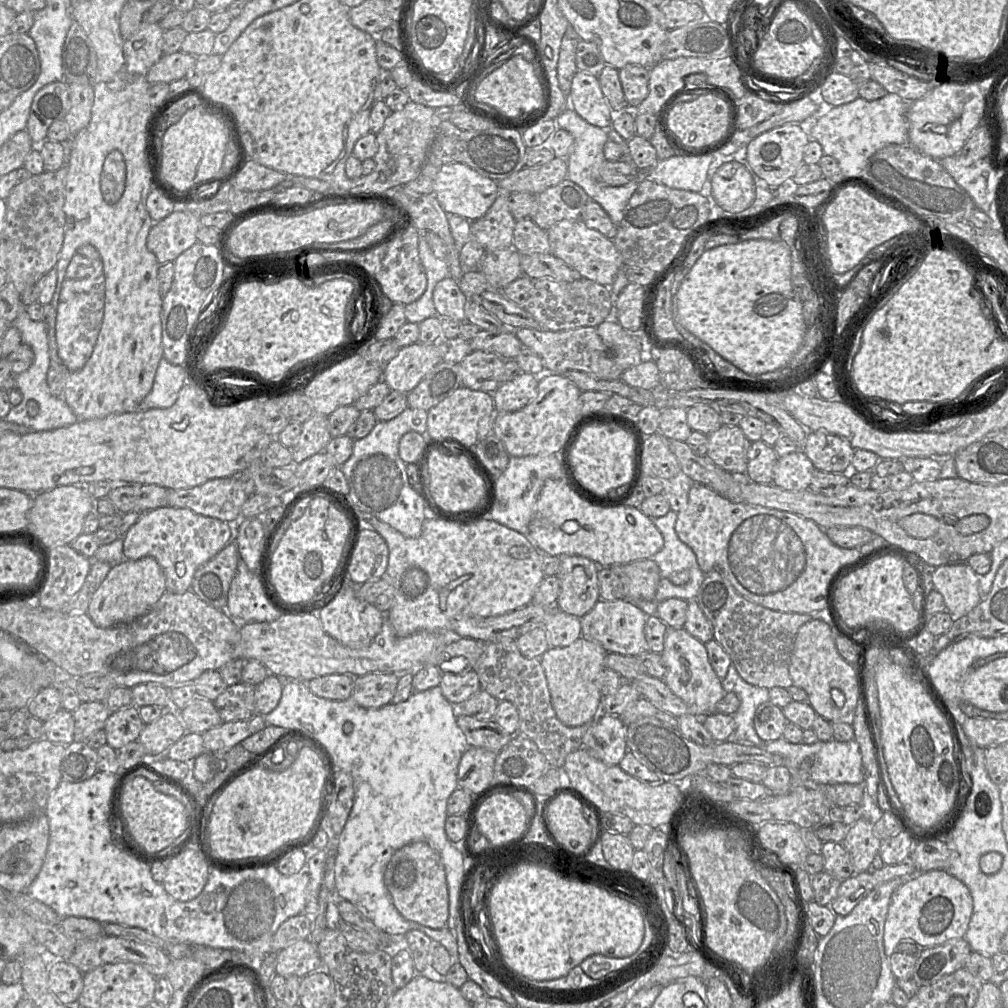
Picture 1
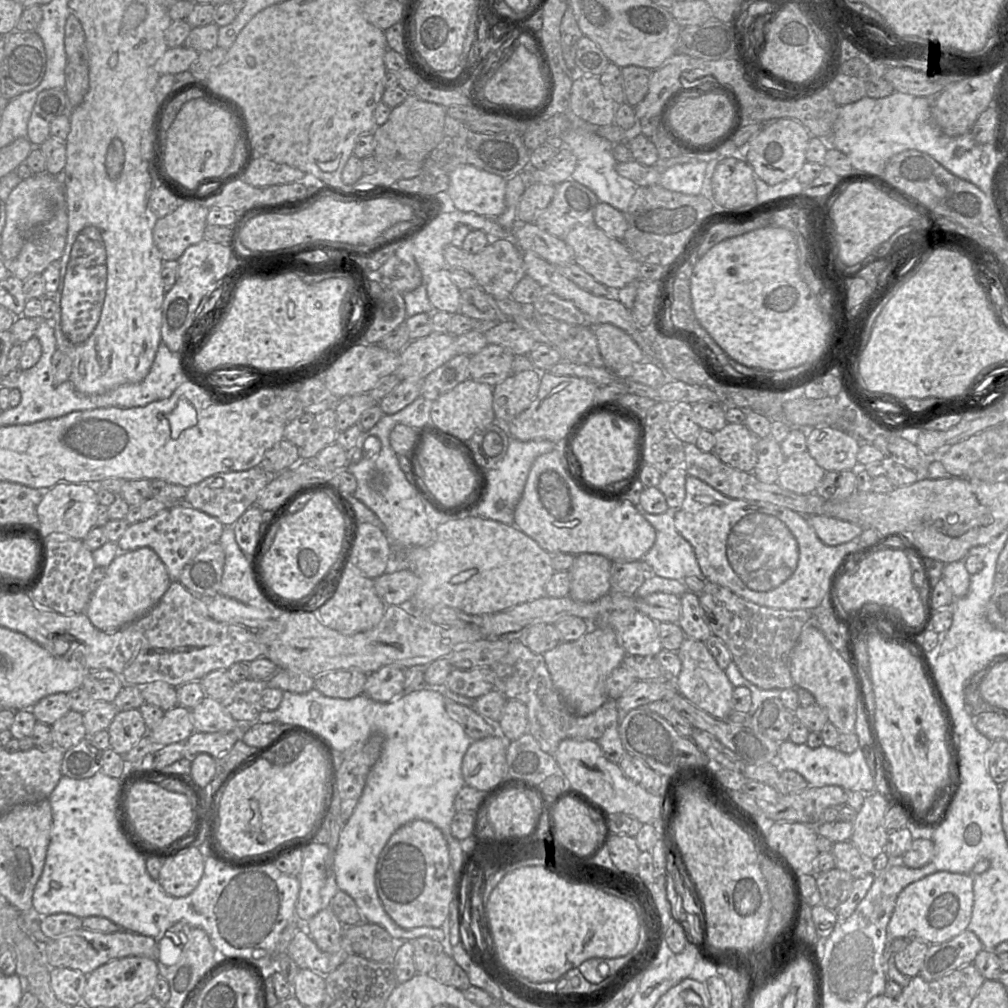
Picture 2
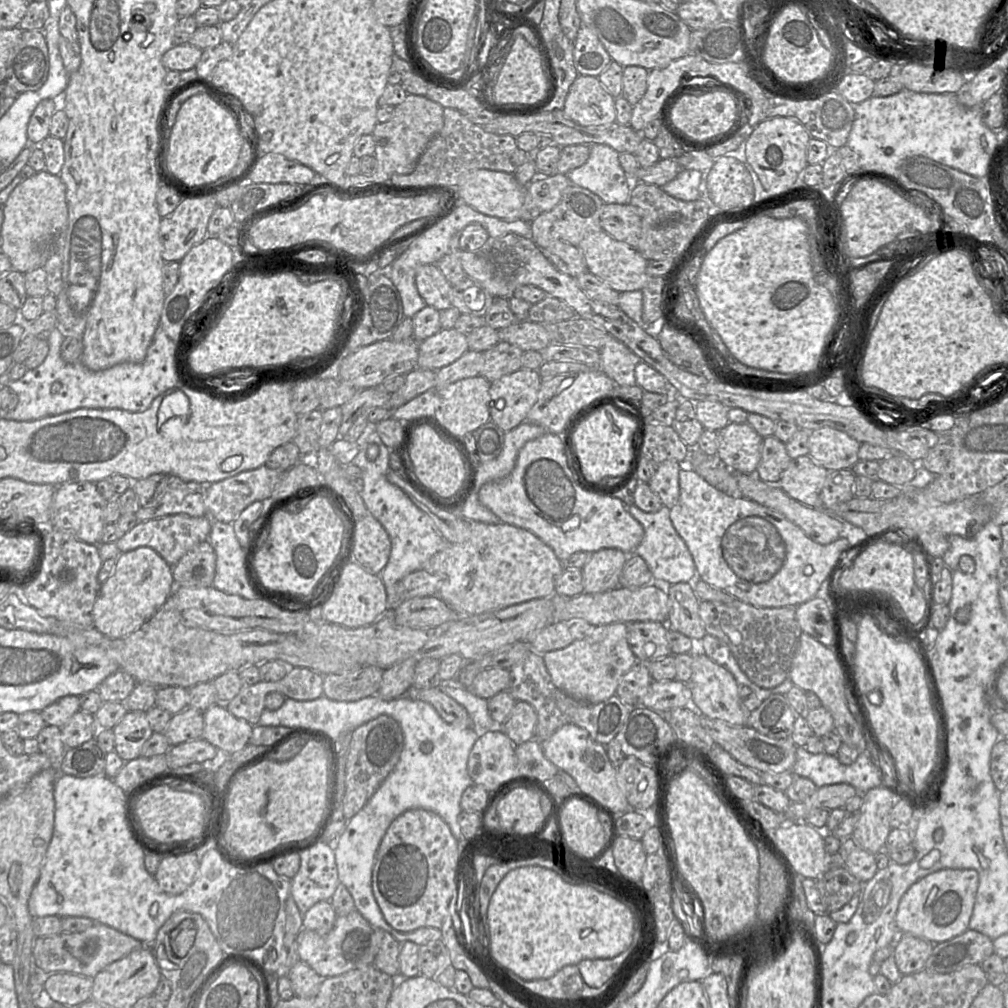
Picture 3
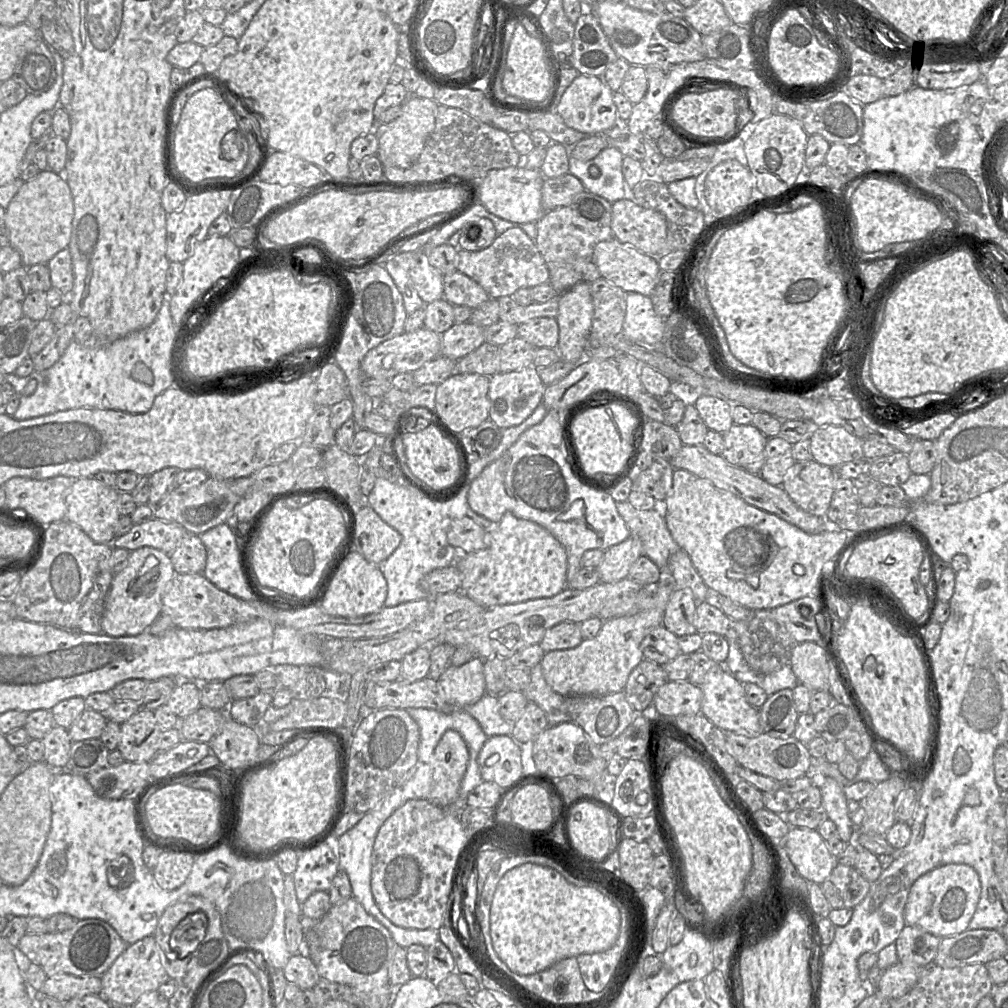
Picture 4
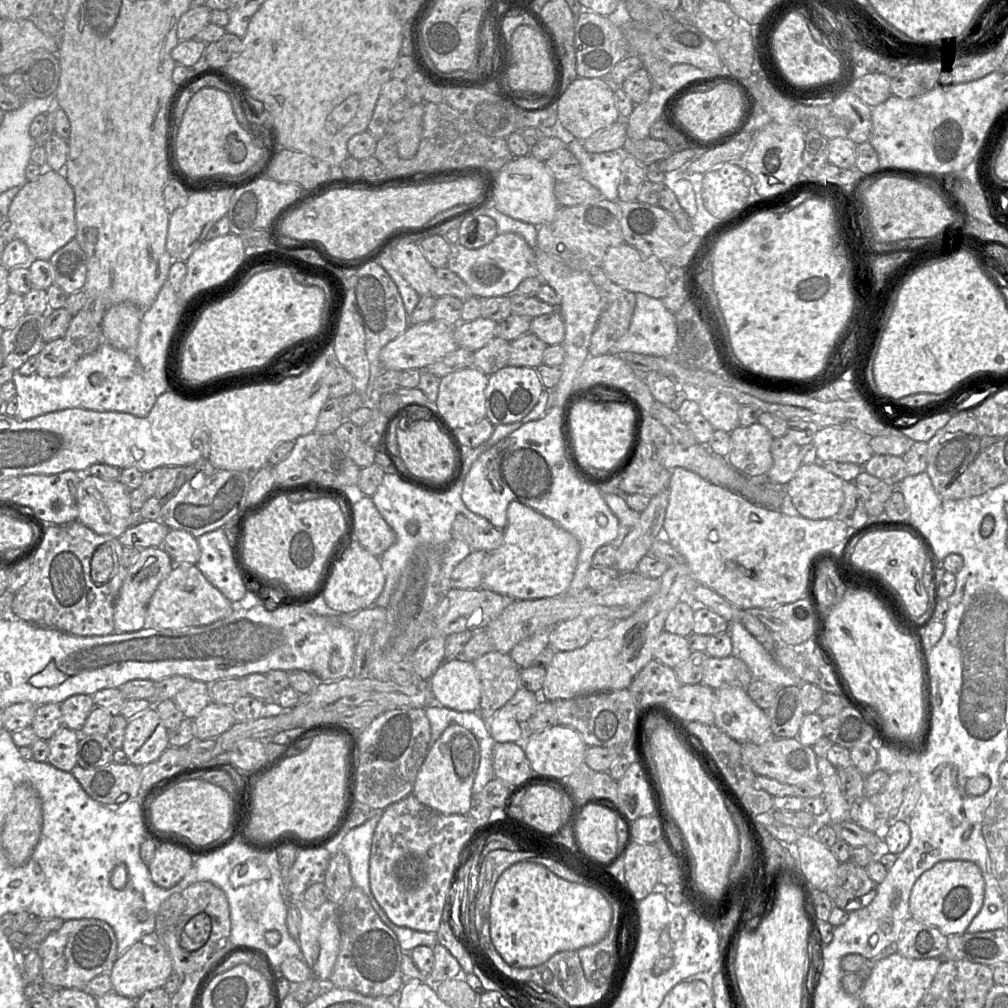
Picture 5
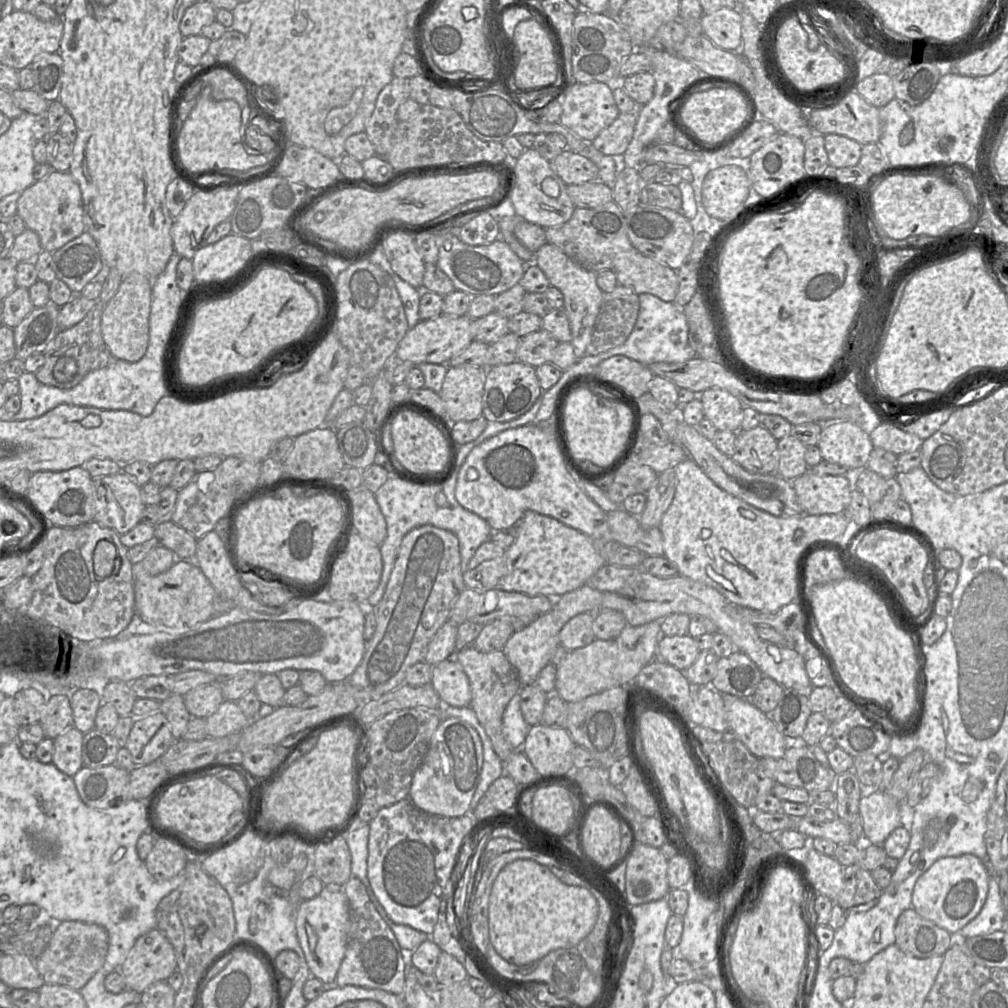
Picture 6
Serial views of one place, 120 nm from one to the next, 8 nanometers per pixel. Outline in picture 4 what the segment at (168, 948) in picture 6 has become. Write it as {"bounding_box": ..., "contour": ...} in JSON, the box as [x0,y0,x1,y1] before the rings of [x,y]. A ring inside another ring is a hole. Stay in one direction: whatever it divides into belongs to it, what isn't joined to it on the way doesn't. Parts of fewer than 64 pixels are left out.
{"bounding_box":[99,936,167,1007],"contour":[[[147,936],[127,945],[107,971],[101,975],[102,990],[99,995],[102,995],[110,1004],[118,1004],[118,1007],[132,1007],[141,995],[156,991],[167,978],[155,938]]]}

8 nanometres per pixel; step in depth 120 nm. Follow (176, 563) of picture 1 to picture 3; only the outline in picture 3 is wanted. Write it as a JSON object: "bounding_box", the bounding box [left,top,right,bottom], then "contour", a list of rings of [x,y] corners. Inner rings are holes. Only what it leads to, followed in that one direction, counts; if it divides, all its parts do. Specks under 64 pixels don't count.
{"bounding_box":[116,514,216,566],"contour":[[[187,514],[167,515],[140,521],[119,538],[116,545],[121,553],[132,551],[138,547],[150,547],[169,565],[174,566],[193,547],[208,540],[212,521],[216,520],[212,520],[209,516],[192,517]]]}

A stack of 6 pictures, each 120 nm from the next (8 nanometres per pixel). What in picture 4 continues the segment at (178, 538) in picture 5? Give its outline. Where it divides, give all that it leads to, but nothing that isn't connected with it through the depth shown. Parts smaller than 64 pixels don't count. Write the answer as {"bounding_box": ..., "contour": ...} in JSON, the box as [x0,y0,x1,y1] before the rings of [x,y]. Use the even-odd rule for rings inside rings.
{"bounding_box":[170,533,207,574],"contour":[[[187,533],[170,557],[177,574],[203,573],[207,552],[198,534]]]}

